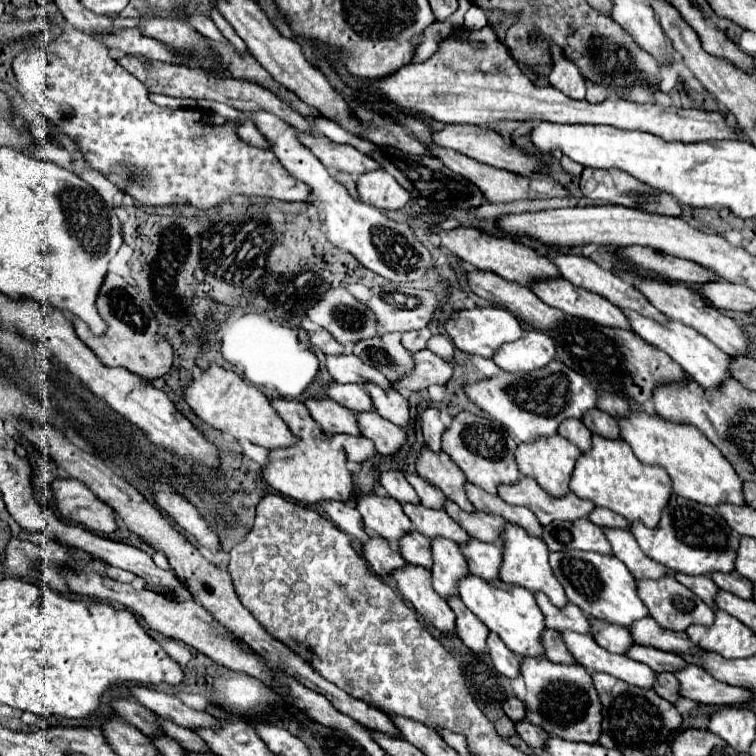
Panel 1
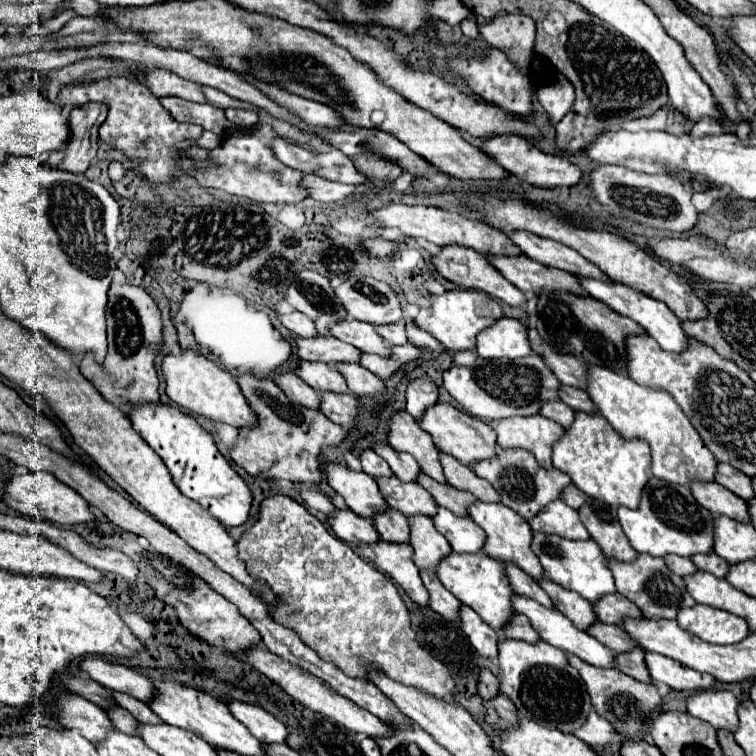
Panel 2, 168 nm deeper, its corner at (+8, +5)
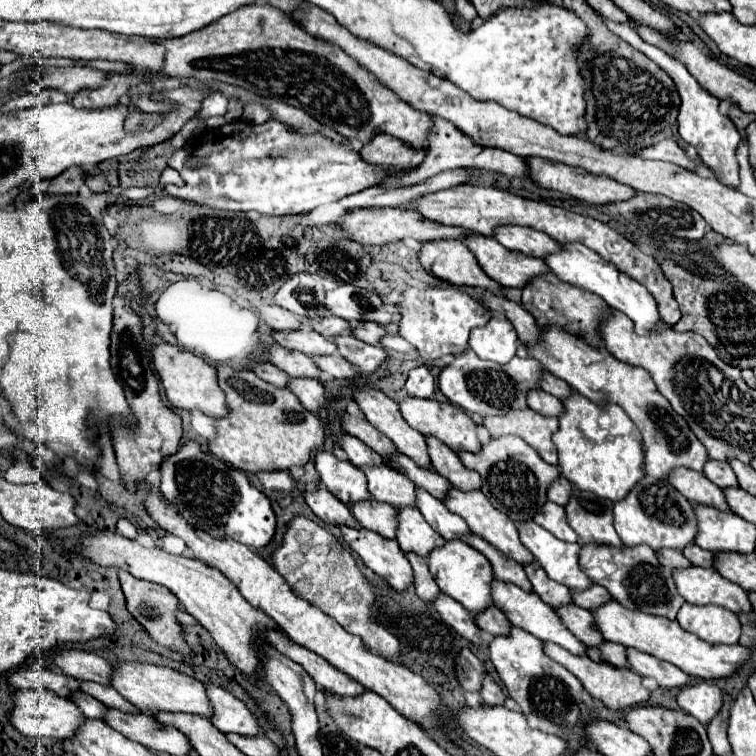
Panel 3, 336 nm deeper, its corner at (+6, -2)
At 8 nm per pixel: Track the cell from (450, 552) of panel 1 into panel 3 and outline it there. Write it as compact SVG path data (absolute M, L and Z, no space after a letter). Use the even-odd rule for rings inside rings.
M415 507L397 509L397 543L403 551L413 551L421 557L427 557L431 549L443 545L443 537L435 533L431 525L427 525L425 517Z

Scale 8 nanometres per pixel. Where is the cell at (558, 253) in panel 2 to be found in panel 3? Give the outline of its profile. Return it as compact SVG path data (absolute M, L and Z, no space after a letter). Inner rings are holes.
M501 225L495 229L495 239L507 249L529 253L529 255L541 257L541 259L547 253L555 253L555 249L559 249L559 245L549 235L535 231L531 227Z

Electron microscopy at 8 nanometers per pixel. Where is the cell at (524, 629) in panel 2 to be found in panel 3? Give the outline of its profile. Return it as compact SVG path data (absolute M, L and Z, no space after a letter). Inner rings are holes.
M495 605L487 609L487 613L475 613L475 623L479 629L491 633L491 635L507 635L509 633L509 619L503 617L503 611L499 611Z

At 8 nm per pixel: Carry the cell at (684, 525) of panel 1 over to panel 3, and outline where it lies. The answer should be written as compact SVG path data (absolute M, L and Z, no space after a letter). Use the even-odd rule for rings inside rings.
M649 475L637 481L623 501L615 501L613 523L623 545L631 547L645 543L655 551L663 547L683 549L695 541L697 533L697 519L691 503L673 485L669 485L669 481L659 481Z

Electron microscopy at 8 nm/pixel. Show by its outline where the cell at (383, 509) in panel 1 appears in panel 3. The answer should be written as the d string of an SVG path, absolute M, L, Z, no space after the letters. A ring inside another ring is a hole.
M319 451L315 455L315 469L323 481L323 485L345 505L353 501L371 499L367 491L367 477L365 473L351 465L349 461L339 461L329 451Z

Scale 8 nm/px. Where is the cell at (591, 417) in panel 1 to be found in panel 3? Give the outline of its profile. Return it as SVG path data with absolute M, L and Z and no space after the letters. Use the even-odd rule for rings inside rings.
M543 371L543 381L541 381L539 387L541 387L543 391L555 395L557 399L565 399L565 397L571 395L571 387L569 387L565 381L561 381L559 377L551 375L549 371Z

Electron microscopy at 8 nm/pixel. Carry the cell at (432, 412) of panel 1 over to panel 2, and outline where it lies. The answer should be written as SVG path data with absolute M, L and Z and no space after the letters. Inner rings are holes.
M429 378L413 380L407 388L407 412L419 422L429 406L437 404L437 386Z

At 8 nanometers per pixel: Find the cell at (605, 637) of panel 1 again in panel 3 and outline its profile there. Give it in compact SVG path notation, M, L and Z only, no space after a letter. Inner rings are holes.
M527 563L523 565L533 591L551 607L561 607L571 603L571 591L565 585L559 585L557 581L551 581L547 573L543 573L543 567L539 563Z

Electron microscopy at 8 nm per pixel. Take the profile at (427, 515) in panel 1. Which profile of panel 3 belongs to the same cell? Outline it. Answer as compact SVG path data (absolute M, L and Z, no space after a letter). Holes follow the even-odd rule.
M383 465L363 469L367 477L367 489L373 499L389 503L393 507L415 505L415 485L395 469Z

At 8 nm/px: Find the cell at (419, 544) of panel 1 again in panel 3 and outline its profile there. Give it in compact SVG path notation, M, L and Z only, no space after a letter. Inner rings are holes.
M367 499L351 503L349 509L361 527L367 527L369 531L375 531L387 539L395 539L395 529L397 529L395 507L375 499Z

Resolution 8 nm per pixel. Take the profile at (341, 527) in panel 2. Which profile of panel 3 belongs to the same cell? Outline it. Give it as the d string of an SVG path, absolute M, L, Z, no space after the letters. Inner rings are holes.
M319 485L313 491L303 491L305 503L311 507L311 511L325 523L329 525L349 525L349 527L359 527L359 523L355 521L355 517L351 515L349 507L345 503L341 503L335 495L331 495L323 485Z

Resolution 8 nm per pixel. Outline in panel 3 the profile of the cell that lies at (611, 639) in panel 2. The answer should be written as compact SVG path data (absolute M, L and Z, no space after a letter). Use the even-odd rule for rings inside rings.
M563 605L563 609L555 609L563 619L563 625L585 645L599 645L603 641L601 633L593 623L593 615L587 609L579 609L577 605Z

